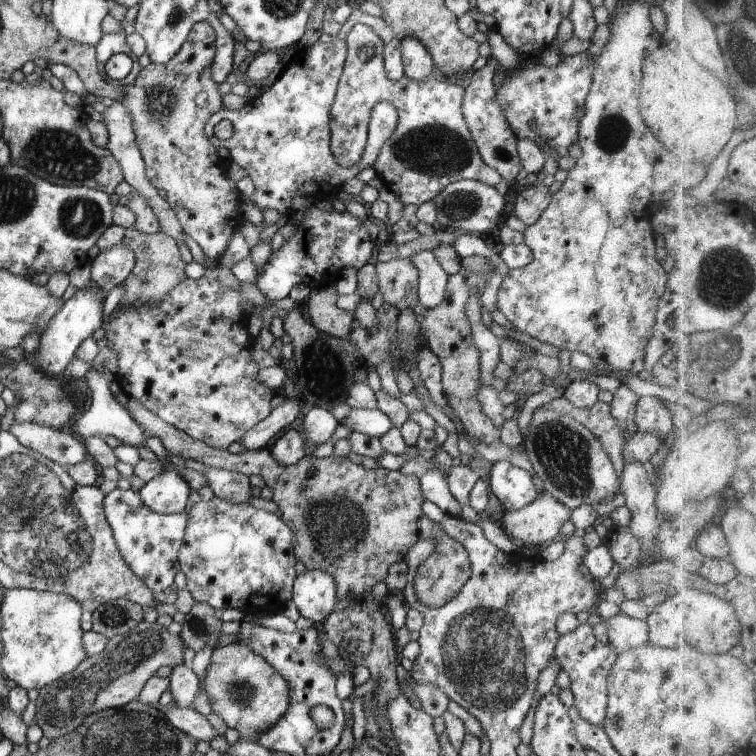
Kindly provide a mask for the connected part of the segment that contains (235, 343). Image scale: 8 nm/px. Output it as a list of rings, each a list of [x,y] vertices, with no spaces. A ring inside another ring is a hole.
[[[206,274],[198,280],[186,278],[182,280],[178,287],[171,292],[156,305],[141,305],[140,307],[124,307],[122,304],[111,315],[108,321],[104,321],[103,329],[106,330],[106,338],[108,339],[108,347],[114,350],[119,356],[119,367],[117,369],[116,381],[119,383],[122,392],[129,395],[132,399],[138,400],[149,412],[156,414],[161,420],[173,425],[176,429],[183,431],[193,440],[201,441],[207,446],[216,449],[228,449],[230,444],[240,441],[243,435],[246,435],[258,422],[264,421],[272,412],[271,399],[274,392],[270,391],[265,385],[257,380],[259,370],[258,364],[253,360],[250,350],[253,347],[254,339],[247,331],[247,323],[250,313],[246,313],[242,309],[244,298],[238,292],[221,286],[217,278],[212,274]]]

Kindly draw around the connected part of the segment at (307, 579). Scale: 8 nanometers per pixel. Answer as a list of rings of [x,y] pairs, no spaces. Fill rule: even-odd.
[[[306,571],[294,580],[291,600],[301,616],[320,627],[335,610],[335,579],[323,571]]]

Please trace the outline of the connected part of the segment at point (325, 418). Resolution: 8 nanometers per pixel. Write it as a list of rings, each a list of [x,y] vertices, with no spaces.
[[[315,407],[304,416],[302,424],[309,442],[306,445],[306,457],[310,457],[312,456],[310,446],[331,440],[340,423],[329,411],[321,407]]]

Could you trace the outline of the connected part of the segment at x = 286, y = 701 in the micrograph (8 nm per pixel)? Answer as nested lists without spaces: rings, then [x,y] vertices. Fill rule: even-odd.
[[[235,641],[228,646],[213,650],[211,664],[204,680],[206,693],[212,702],[212,713],[218,715],[231,729],[236,729],[240,738],[254,742],[267,729],[272,729],[290,707],[290,684],[266,660],[255,654],[249,645]]]

